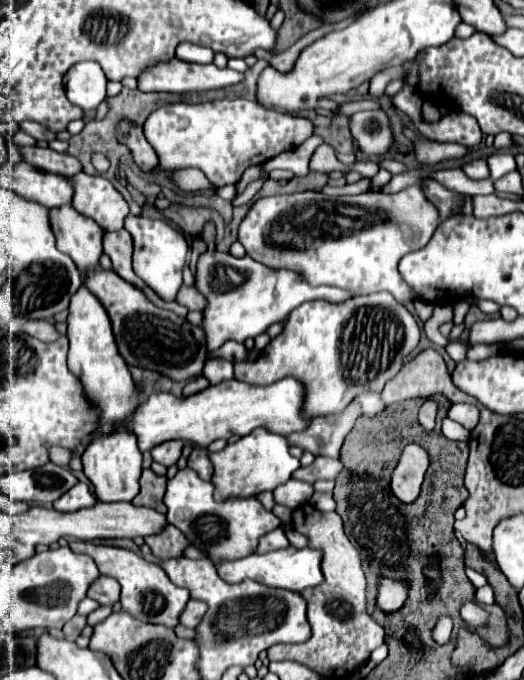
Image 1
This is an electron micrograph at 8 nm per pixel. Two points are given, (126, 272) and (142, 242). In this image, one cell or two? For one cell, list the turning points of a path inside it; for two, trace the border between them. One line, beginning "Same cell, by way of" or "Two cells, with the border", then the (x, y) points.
Two cells, with the border (125, 227), (125, 230), (129, 231), (133, 239), (133, 270), (158, 296)

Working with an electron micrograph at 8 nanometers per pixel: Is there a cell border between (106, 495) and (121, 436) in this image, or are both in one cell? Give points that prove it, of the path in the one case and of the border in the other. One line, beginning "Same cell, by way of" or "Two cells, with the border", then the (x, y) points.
Same cell, by way of (112, 491), (111, 460), (119, 449)

